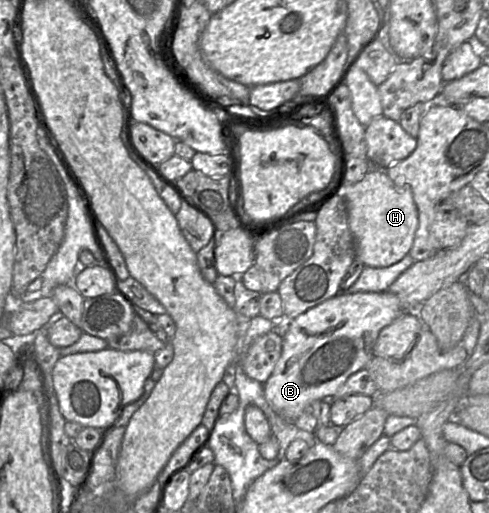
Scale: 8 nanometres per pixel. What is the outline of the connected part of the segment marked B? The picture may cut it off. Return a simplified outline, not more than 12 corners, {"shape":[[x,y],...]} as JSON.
{"shape":[[339,293],[292,320],[264,383],[295,423],[373,358],[398,297]]}

